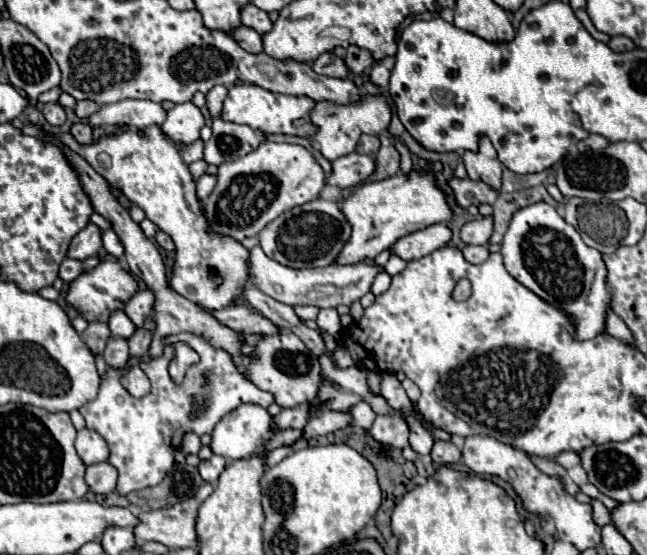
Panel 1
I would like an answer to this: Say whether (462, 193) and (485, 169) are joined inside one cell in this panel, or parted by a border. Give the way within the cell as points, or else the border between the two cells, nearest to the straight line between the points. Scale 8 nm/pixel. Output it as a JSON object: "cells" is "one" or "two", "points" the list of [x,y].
{"cells":"two","points":[[469,177],[472,180],[486,181],[486,184],[489,184],[493,186],[495,189],[500,190]]}

